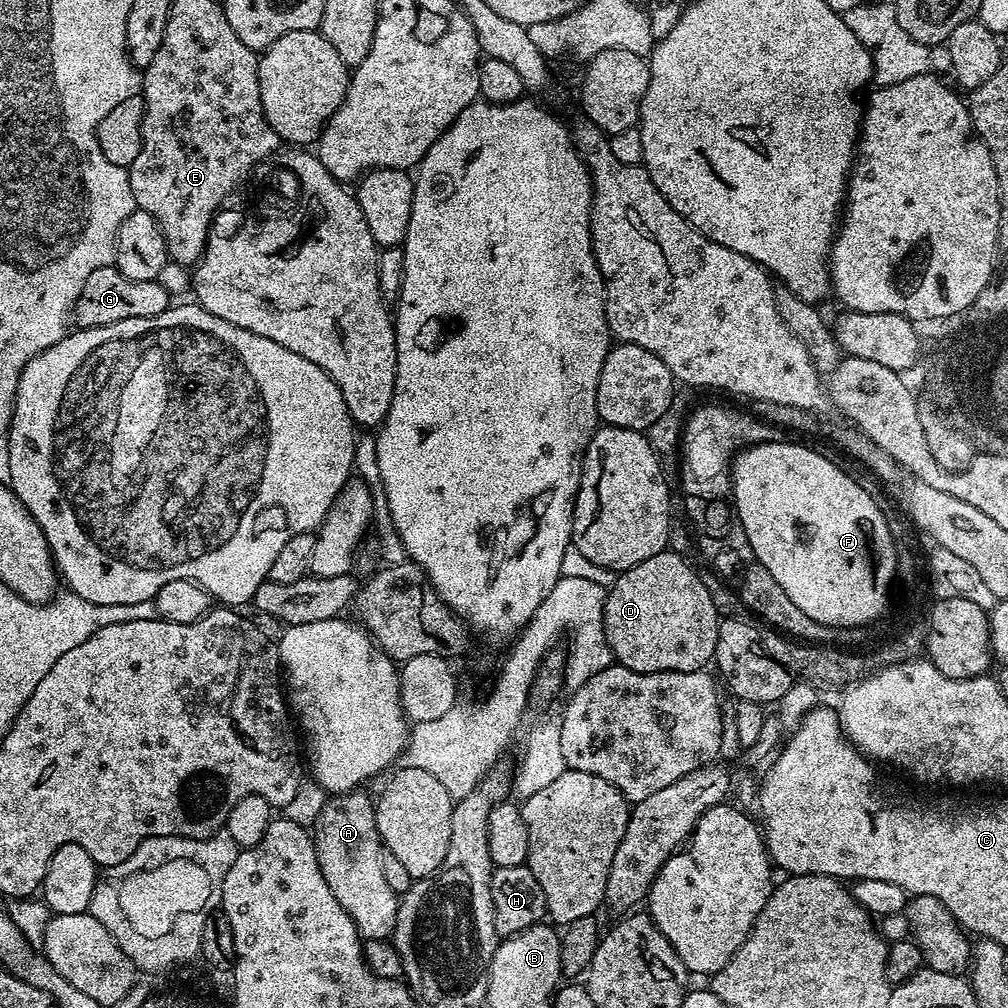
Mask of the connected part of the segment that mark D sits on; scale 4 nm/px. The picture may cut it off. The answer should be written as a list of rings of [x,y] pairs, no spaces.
[[[672,551],[659,552],[654,554],[654,558],[646,558],[646,562],[638,562],[638,566],[630,566],[625,572],[619,573],[612,587],[607,589],[604,598],[604,633],[606,634],[606,642],[612,651],[612,659],[617,665],[628,667],[630,670],[638,672],[694,672],[703,669],[705,667],[704,663],[707,660],[709,663],[716,655],[718,626],[722,617],[718,614],[718,610],[714,610],[714,598],[710,598],[710,590],[706,590],[706,586],[700,577],[700,572],[697,569],[692,569],[678,553]]]

